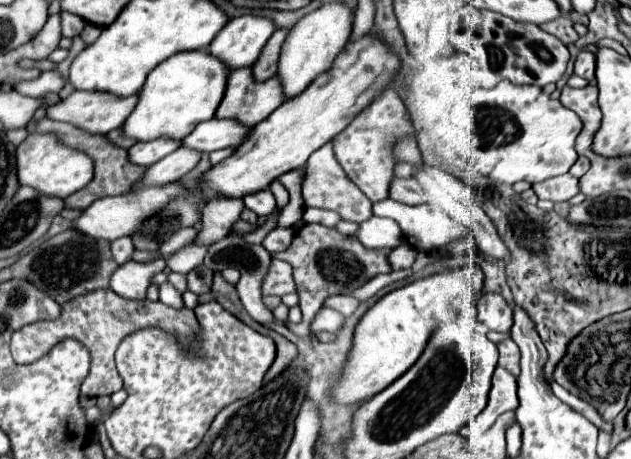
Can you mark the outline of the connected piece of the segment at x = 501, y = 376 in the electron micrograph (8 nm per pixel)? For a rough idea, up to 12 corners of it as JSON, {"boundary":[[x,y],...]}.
{"boundary":[[504,367],[492,377],[486,409],[476,417],[482,429],[518,407],[516,377]]}

